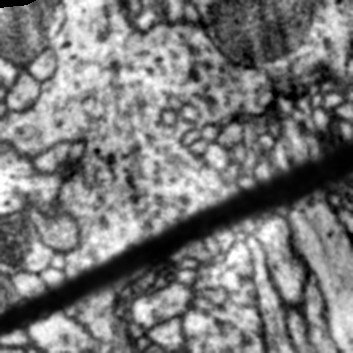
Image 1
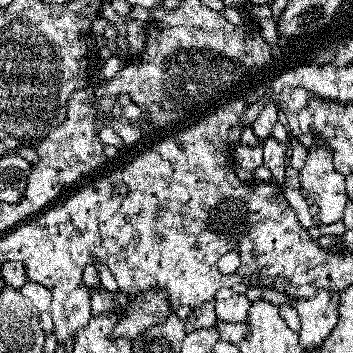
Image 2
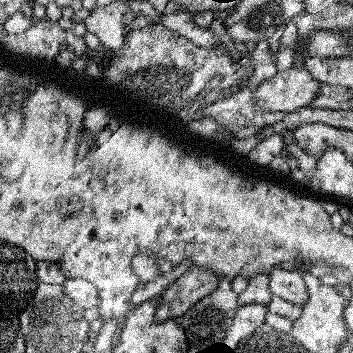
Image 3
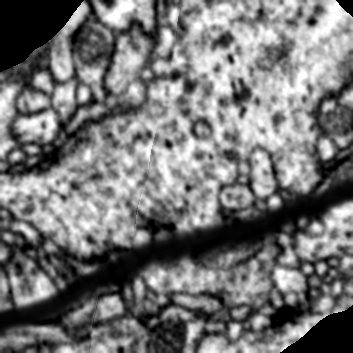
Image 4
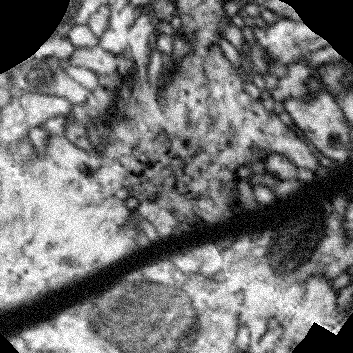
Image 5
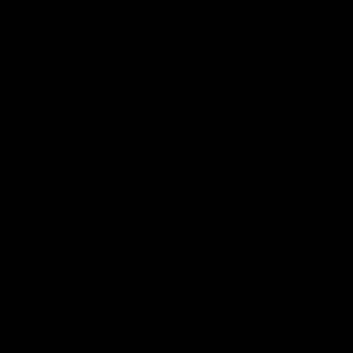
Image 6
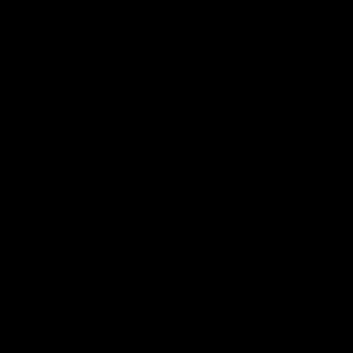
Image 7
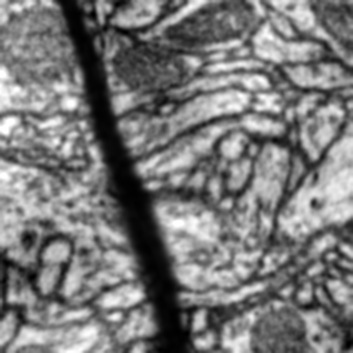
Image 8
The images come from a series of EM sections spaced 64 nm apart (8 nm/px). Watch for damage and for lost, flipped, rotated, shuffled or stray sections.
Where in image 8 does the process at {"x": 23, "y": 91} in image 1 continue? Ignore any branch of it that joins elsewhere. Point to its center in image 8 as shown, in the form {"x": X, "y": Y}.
{"x": 130, "y": 295}

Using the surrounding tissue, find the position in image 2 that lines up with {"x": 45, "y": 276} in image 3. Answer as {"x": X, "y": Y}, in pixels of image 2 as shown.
{"x": 8, "y": 278}

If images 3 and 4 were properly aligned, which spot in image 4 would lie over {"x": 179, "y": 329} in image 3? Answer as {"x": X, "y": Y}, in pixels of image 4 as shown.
{"x": 110, "y": 31}

